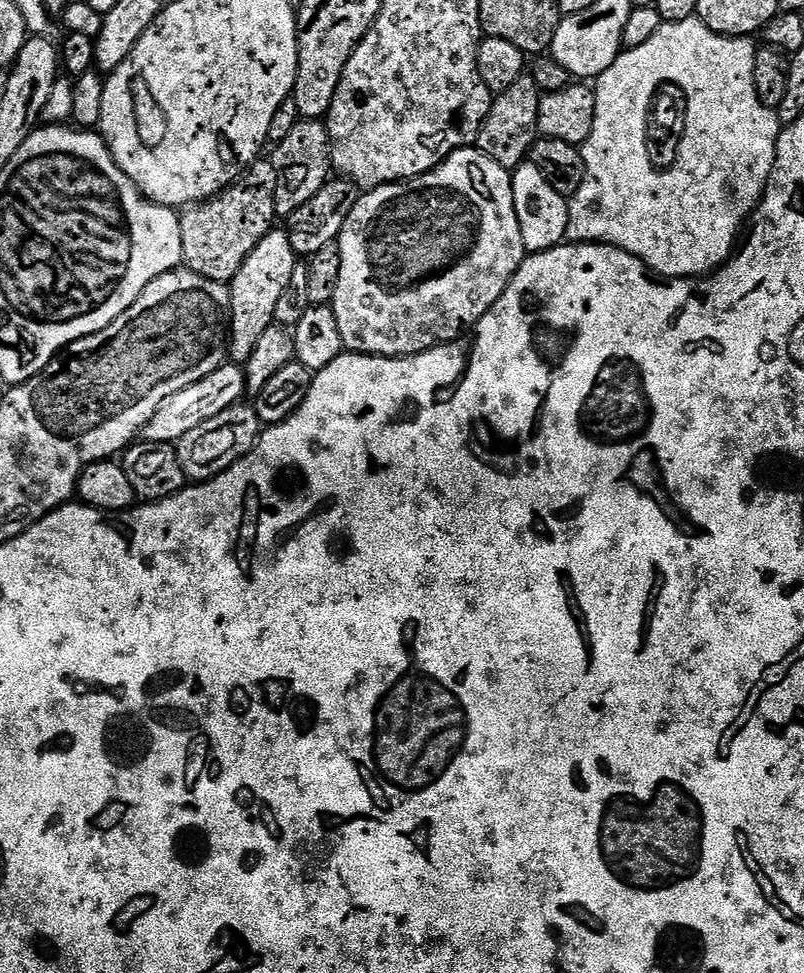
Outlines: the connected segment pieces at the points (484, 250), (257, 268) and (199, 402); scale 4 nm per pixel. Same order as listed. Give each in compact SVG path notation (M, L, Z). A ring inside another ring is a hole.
M469 146L451 152L442 163L421 176L412 180L402 180L399 184L384 184L380 188L365 191L360 200L350 210L350 218L346 218L346 226L342 226L342 234L338 241L342 254L342 270L338 273L338 287L334 289L334 298L330 307L334 310L334 318L338 322L338 334L342 334L345 349L350 352L363 352L365 356L413 356L426 350L449 344L472 331L479 322L502 298L506 286L519 270L524 260L526 249L522 242L522 226L518 226L518 214L514 210L514 186L512 172L498 166L494 158L490 158L479 147Z
M273 230L254 246L254 250L242 262L242 270L230 282L232 294L232 319L230 321L230 356L233 361L246 362L250 354L254 354L254 346L258 346L258 338L274 322L274 306L278 306L278 298L282 298L282 290L290 286L290 274L294 274L294 266L298 257L290 246L287 231Z
M226 362L214 374L206 374L194 386L186 386L186 390L178 390L178 394L170 394L162 406L150 418L150 422L144 427L142 436L150 442L162 442L175 445L183 436L190 434L190 430L202 426L210 418L222 414L232 404L239 404L246 396L246 372L239 363Z

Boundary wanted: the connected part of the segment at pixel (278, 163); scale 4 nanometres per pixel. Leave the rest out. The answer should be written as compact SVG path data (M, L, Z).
M323 119L301 120L296 123L294 130L282 138L282 142L271 149L270 159L274 170L278 174L276 187L276 214L277 217L287 218L298 210L298 206L306 206L318 190L333 175L332 143L328 137L328 126Z

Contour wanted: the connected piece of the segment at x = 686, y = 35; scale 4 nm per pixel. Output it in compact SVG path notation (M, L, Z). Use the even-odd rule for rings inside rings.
M693 18L677 24L661 23L658 34L654 34L650 42L642 42L642 46L621 51L618 59L598 77L594 84L596 94L594 130L590 130L590 138L586 138L586 142L580 148L582 158L586 162L586 178L576 191L576 195L568 202L567 239L571 243L613 244L616 248L624 248L661 278L678 276L699 278L715 272L717 268L728 263L737 247L738 237L746 221L764 196L764 187L768 185L768 179L772 177L772 167L776 161L776 143L782 131L779 115L759 101L758 92L754 86L754 64L758 48L752 43L753 41L747 36L714 34L714 30L710 30L700 20ZM660 80L676 80L676 84L684 84L684 88L688 88L688 96L692 96L692 112L688 112L688 136L684 136L684 148L680 148L680 160L670 160L665 163L665 168L659 168L652 161L654 153L646 146L646 138L652 135L648 133L648 128L644 128L644 120L648 120L648 112L652 112L652 108L648 108L648 96L652 96L652 88L656 88ZM732 172L736 172L736 192L732 192Z

